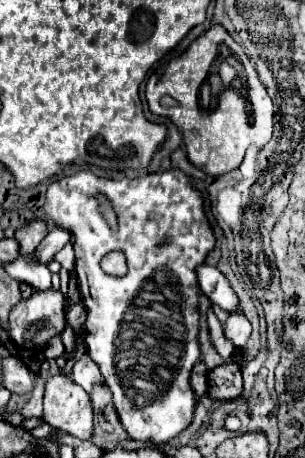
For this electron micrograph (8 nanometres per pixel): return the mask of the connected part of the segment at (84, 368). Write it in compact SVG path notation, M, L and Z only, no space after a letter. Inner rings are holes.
M88 355L80 357L80 359L74 363L72 381L76 381L88 395L92 393L92 387L94 387L96 383L102 383L102 377L100 377L100 373L96 371L96 365L94 365L94 361L92 361Z

